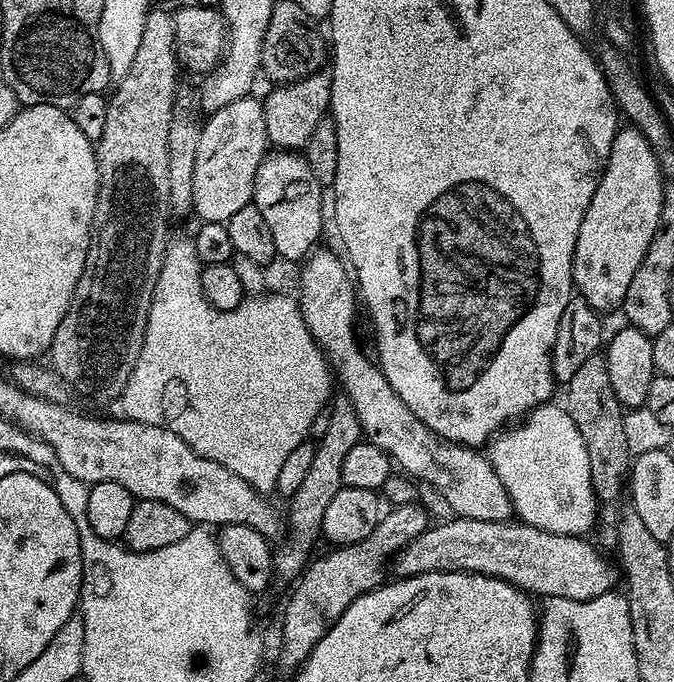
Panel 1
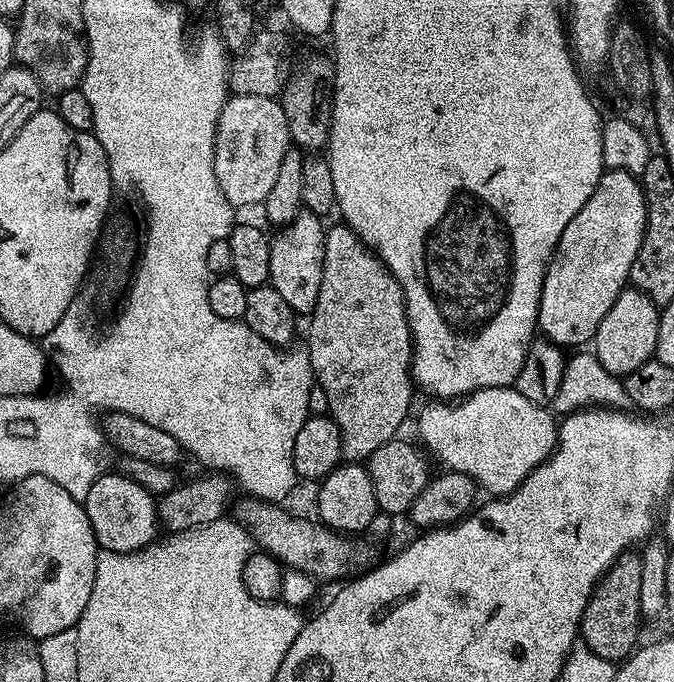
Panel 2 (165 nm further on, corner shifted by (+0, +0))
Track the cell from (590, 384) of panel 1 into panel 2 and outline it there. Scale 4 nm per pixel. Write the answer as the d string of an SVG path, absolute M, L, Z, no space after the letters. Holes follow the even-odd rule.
M629 550L616 559L608 573L596 584L590 602L580 623L583 647L589 648L598 658L623 662L637 647L636 635L640 632L640 587L642 587L642 556Z

